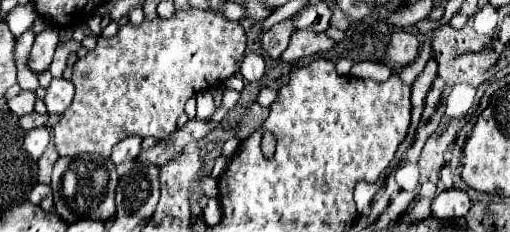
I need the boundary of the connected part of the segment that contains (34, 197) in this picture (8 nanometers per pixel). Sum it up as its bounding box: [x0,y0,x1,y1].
[28,184,50,204]

